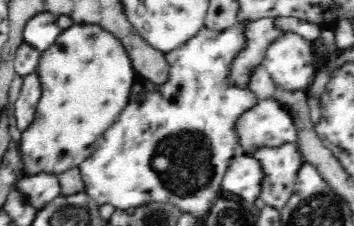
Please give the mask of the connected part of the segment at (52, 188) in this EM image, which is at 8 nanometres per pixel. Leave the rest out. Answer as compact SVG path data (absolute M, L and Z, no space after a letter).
M41 173L32 178L20 177L16 181L17 187L28 197L37 210L42 209L61 194L60 180L57 174Z

